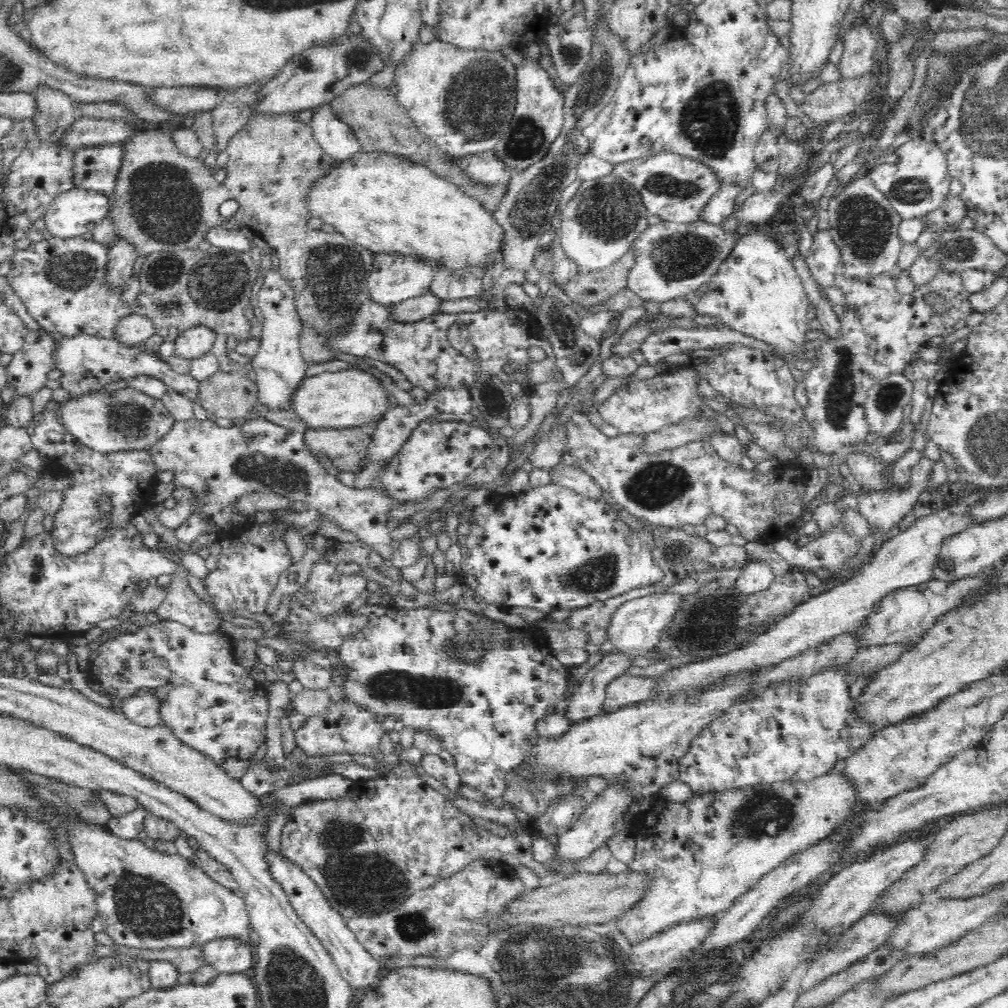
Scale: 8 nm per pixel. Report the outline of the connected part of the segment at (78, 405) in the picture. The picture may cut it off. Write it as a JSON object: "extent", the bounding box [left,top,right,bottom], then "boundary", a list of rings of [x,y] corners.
{"extent":[62,386,176,452],"boundary":[[[128,386],[113,392],[100,391],[62,403],[62,424],[82,444],[102,452],[149,451],[166,436],[176,420],[161,399],[150,398]]]}

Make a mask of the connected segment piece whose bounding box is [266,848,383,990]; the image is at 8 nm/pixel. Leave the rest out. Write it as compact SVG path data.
M269 848L266 850L266 859L269 860L272 876L282 885L290 903L293 904L298 915L304 919L304 923L314 931L322 945L328 949L344 980L352 986L353 990L368 990L374 987L374 984L382 978L380 960L372 956L358 942L355 934L347 927L346 918L330 906L325 894L305 872L302 872L301 868L286 860L279 852L271 854Z

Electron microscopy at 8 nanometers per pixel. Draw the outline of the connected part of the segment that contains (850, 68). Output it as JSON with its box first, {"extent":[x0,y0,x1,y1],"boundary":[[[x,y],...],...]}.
{"extent":[838,21,878,79],"boundary":[[[856,21],[842,40],[843,54],[838,64],[842,78],[862,79],[866,73],[873,72],[878,42],[867,23]]]}

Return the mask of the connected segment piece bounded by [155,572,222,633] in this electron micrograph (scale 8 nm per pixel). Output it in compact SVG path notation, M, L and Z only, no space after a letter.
M172 573L164 600L156 608L160 620L172 620L199 633L216 631L222 619L192 590L186 576Z

